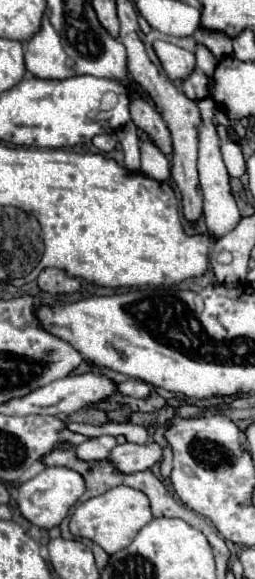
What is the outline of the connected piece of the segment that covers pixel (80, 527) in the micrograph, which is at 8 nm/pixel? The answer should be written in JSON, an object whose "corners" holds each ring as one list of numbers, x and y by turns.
{"corners":[[114,487,94,499,88,499,86,503,78,505,72,519,70,519,70,531,76,537,86,537,94,543,98,543,106,553,118,553,124,549,124,545,130,545,136,537,136,533,152,521,150,501,148,497,132,487]]}

